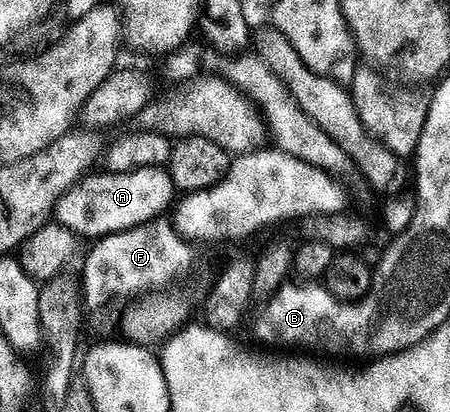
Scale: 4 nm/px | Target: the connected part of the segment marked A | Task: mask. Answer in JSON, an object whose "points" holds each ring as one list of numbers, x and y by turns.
{"points":[[137,169,131,173,111,173,102,171,99,177,87,175,71,187,58,201,56,210,57,224,66,229,73,230,79,238,94,237,101,239,110,236,111,233,123,233,129,229,135,229,141,225,148,225,152,221,159,220,166,208,169,210,176,201,176,188,173,179,166,169]]}

